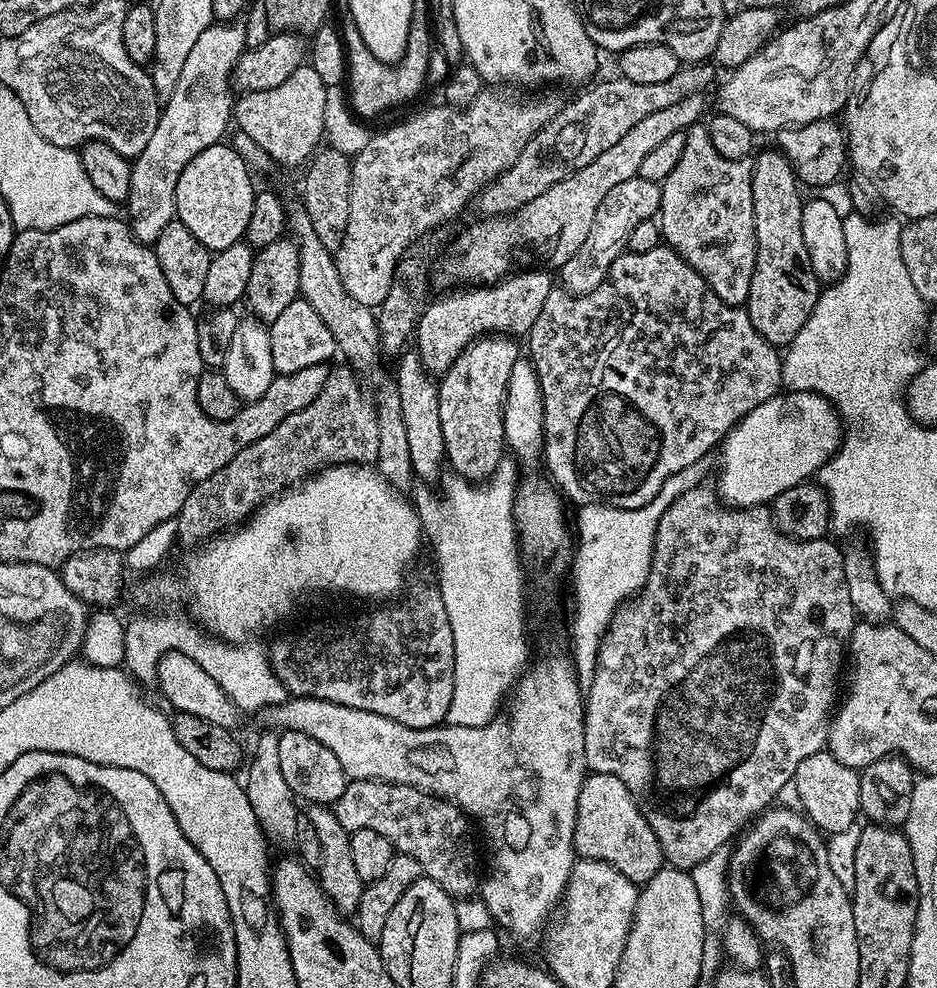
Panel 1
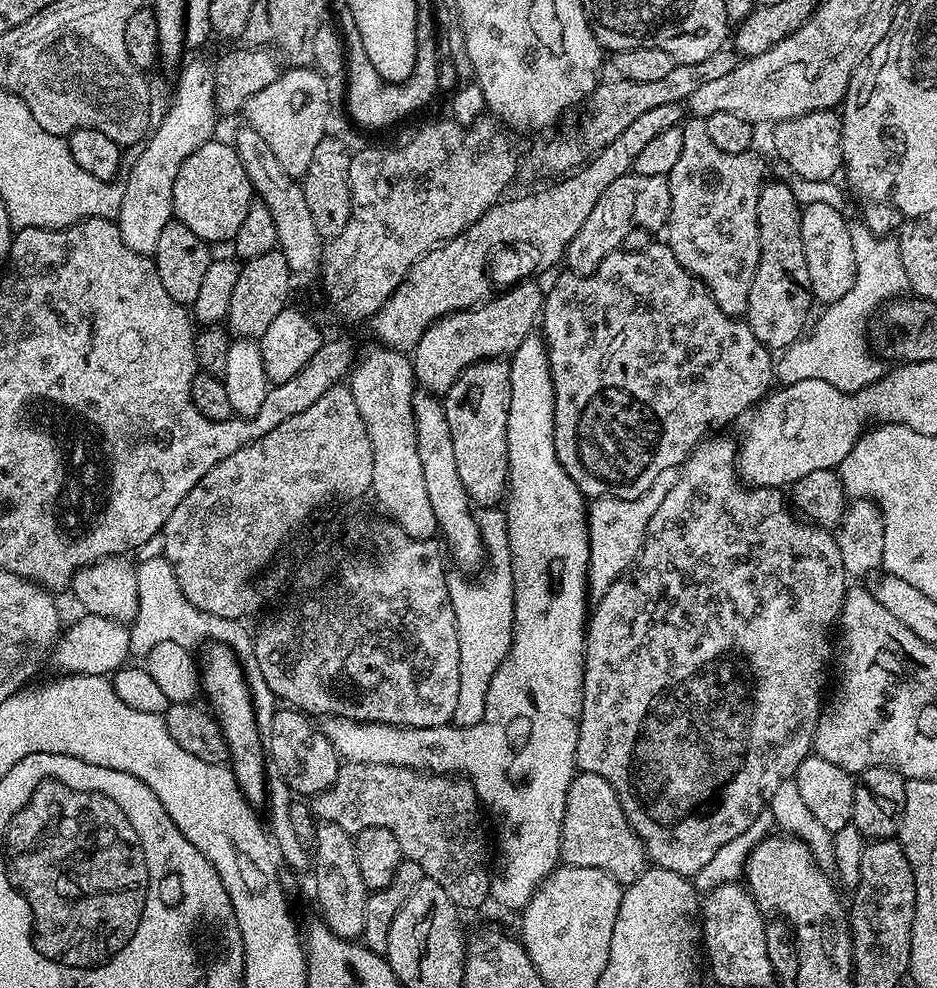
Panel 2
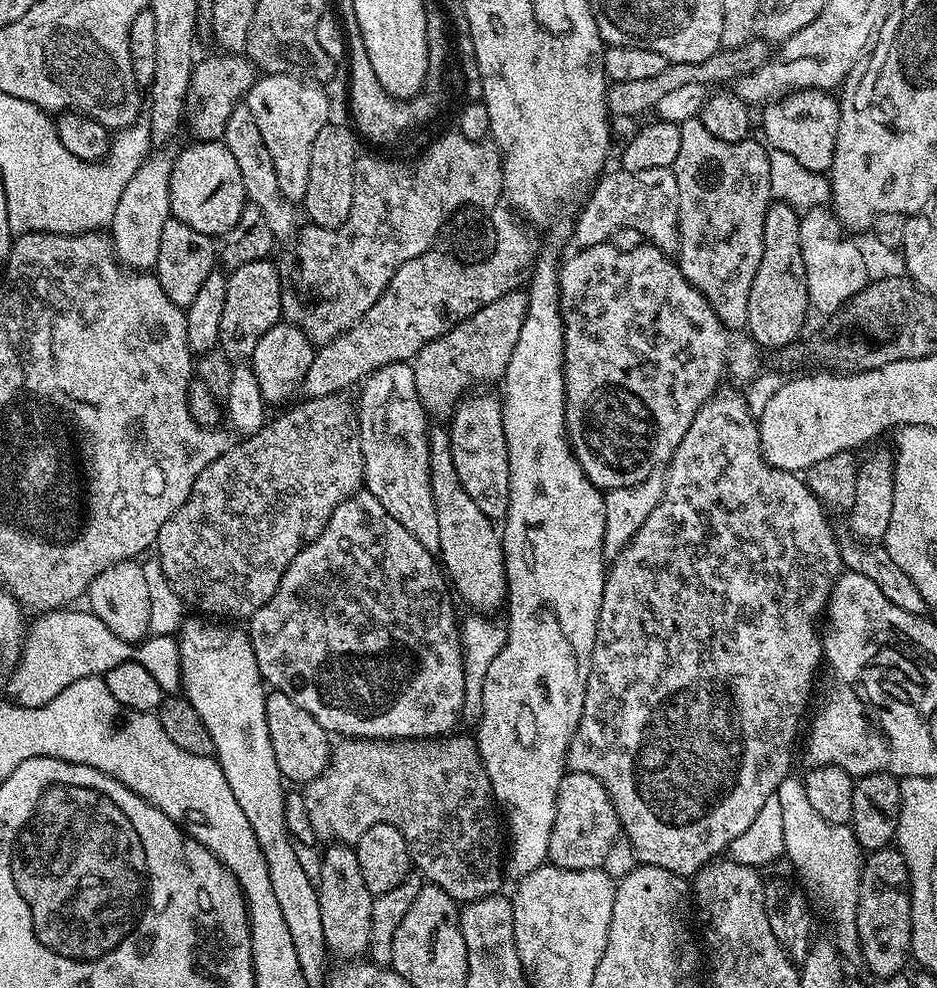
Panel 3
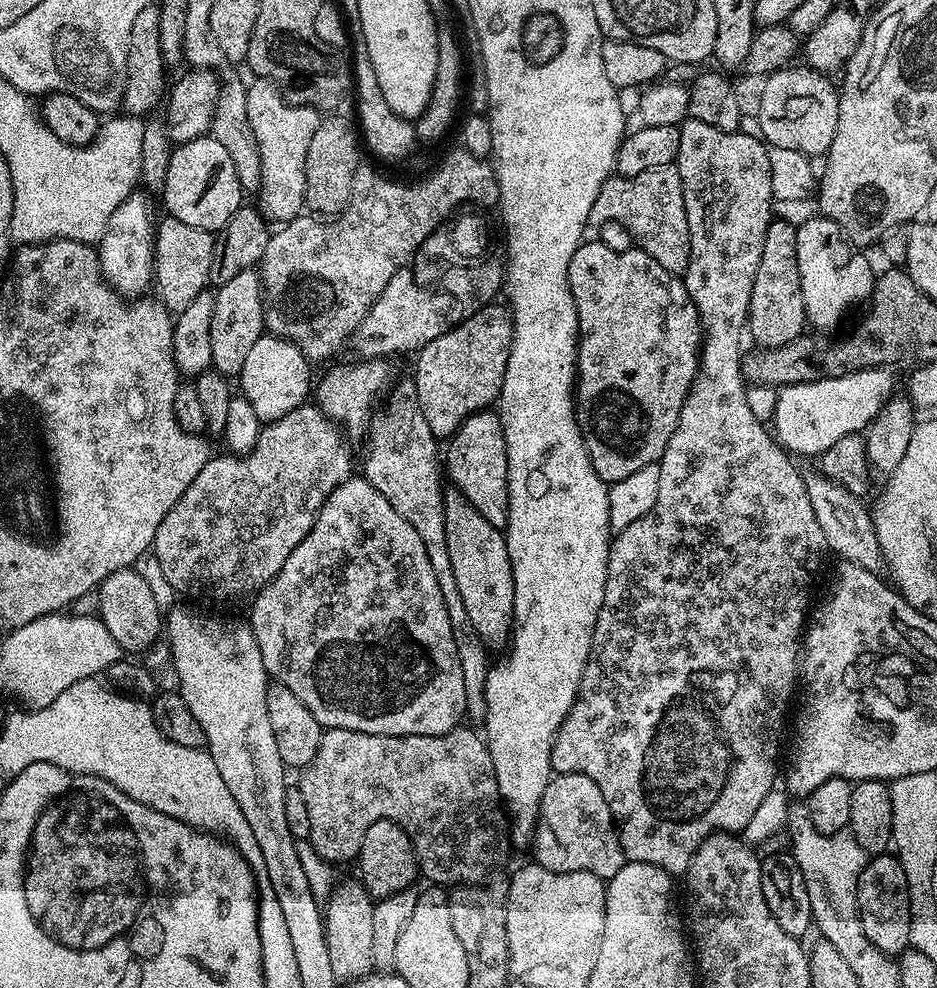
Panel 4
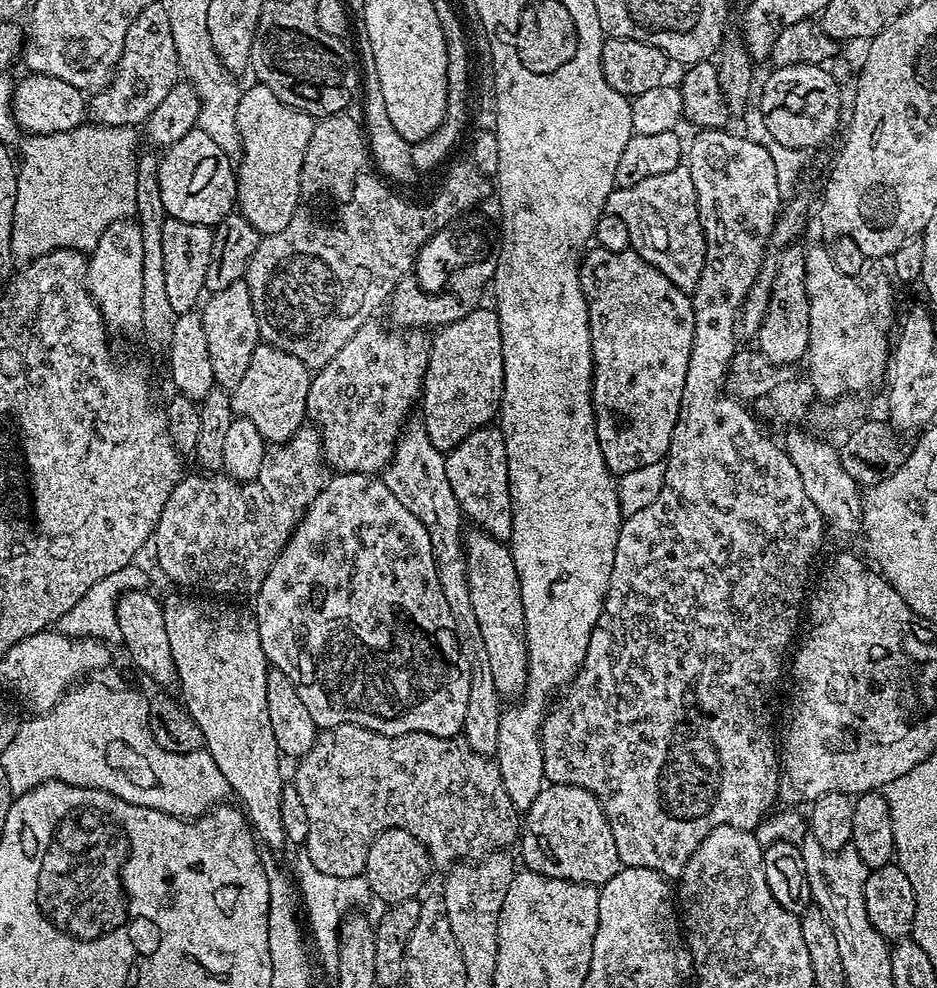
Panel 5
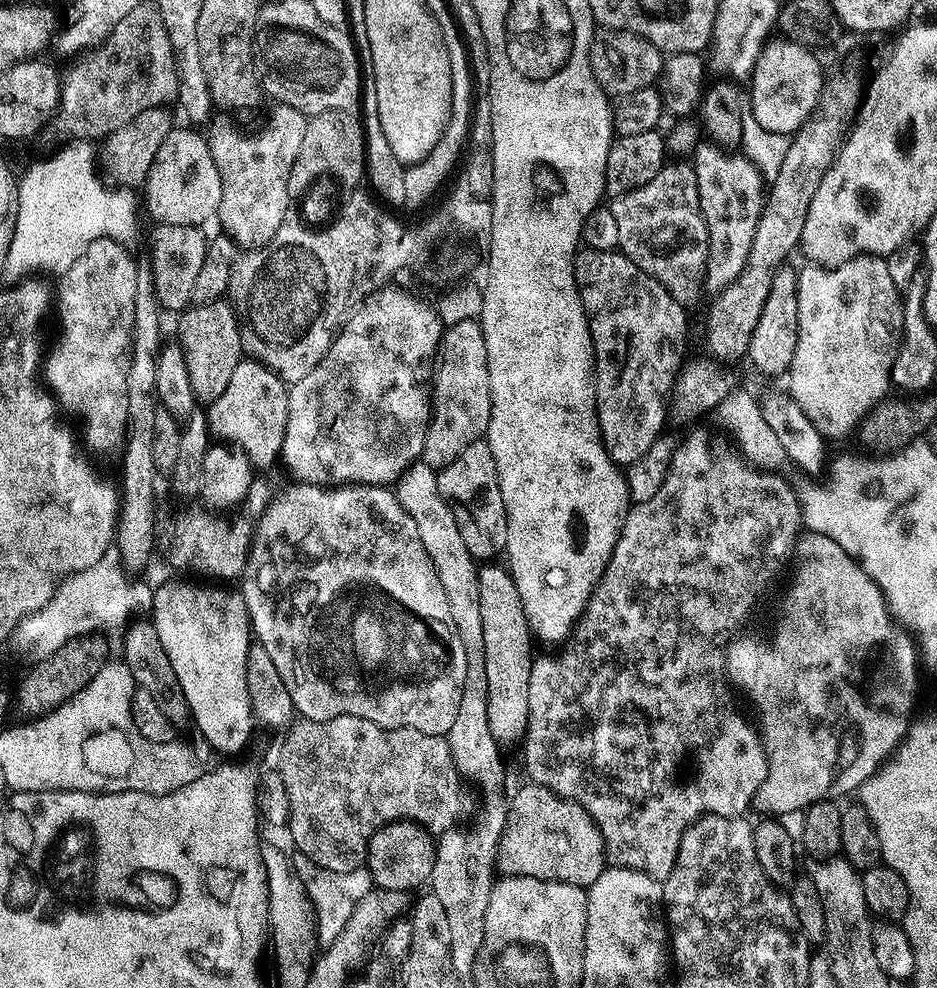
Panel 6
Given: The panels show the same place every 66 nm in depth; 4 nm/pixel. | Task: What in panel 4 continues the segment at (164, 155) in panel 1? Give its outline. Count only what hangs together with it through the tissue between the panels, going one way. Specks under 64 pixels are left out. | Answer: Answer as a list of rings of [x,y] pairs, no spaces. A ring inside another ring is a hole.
[[[143,191],[132,192],[110,214],[104,236],[98,241],[100,253],[100,272],[104,281],[113,290],[125,298],[140,298],[153,287],[156,266],[156,224],[152,220],[152,208],[148,205],[149,197]]]

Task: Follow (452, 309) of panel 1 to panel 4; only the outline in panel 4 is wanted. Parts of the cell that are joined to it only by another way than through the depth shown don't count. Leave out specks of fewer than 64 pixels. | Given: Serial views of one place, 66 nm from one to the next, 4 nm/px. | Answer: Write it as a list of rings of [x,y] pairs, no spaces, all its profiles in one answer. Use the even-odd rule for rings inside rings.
[[[493,302],[415,353],[418,406],[422,406],[422,415],[437,441],[447,441],[466,418],[499,401],[511,345],[511,311],[503,303]]]

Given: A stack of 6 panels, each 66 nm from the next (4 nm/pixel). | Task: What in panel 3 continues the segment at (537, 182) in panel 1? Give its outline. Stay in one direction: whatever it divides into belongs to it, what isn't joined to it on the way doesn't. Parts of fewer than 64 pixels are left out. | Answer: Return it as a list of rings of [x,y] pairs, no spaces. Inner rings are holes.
[[[753,38],[747,44],[737,48],[726,48],[710,54],[710,58],[706,58],[706,62],[698,62],[697,64],[669,63],[668,68],[662,70],[662,74],[658,74],[658,78],[641,78],[638,82],[613,83],[608,89],[608,111],[613,117],[640,116],[643,112],[651,113],[665,94],[679,90],[682,86],[690,86],[691,84],[732,86],[737,80],[746,78],[746,74],[754,74],[754,70],[761,68],[769,59],[769,42],[763,38]]]

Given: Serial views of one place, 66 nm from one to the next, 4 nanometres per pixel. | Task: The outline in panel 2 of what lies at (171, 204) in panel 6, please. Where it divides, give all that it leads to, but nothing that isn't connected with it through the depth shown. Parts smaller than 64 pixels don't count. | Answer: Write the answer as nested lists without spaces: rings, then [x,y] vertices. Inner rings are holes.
[[[219,138],[194,150],[194,154],[182,162],[178,178],[174,178],[172,210],[175,219],[190,226],[198,238],[207,240],[212,246],[219,240],[230,242],[236,237],[238,226],[242,226],[242,218],[246,218],[246,210],[253,199],[252,183],[246,178],[246,170],[242,170],[235,147],[231,143],[223,144]]]

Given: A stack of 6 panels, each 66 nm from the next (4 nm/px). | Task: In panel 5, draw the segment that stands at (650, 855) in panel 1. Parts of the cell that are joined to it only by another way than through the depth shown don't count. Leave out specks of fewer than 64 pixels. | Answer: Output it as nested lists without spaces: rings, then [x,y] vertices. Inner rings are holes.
[[[545,783],[523,816],[524,824],[522,820],[518,828],[518,845],[520,844],[520,856],[524,859],[523,867],[527,871],[597,886],[614,878],[614,874],[620,871],[622,865],[618,850],[614,847],[614,834],[610,834],[610,822],[606,822],[606,814],[598,798],[594,798],[590,790],[579,788],[577,784]]]

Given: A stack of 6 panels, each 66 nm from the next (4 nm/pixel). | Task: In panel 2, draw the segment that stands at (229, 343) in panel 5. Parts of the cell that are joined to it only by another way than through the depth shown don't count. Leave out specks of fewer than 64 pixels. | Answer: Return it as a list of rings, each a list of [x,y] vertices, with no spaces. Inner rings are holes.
[[[277,250],[270,254],[262,254],[259,258],[250,258],[240,264],[240,273],[238,274],[238,283],[234,286],[234,294],[230,297],[230,310],[228,311],[228,319],[226,327],[233,337],[243,338],[246,340],[256,340],[264,331],[266,326],[270,326],[270,322],[274,322],[274,318],[278,318],[281,310],[289,307],[288,291],[294,288],[292,273],[288,270],[288,263],[284,257],[284,253]]]

